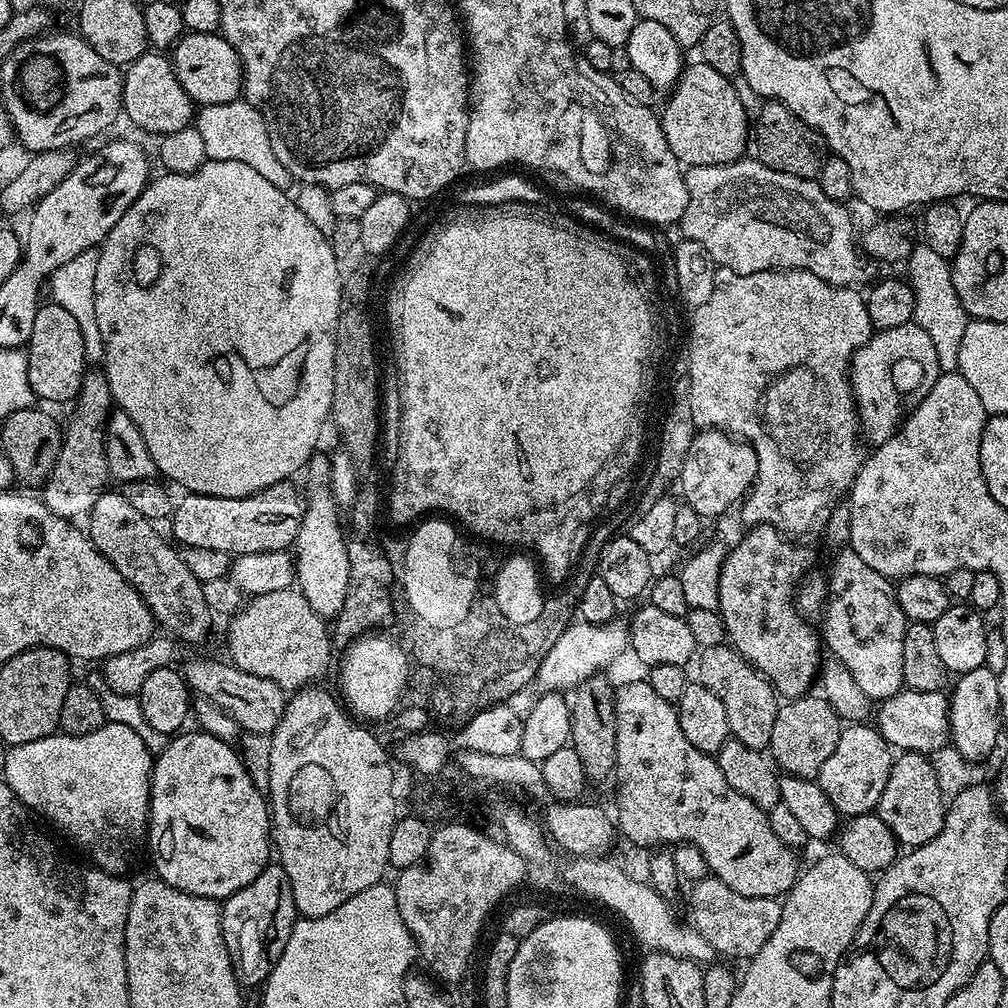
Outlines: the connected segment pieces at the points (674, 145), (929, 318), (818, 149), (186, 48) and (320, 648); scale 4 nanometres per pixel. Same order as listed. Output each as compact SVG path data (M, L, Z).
M703 62L689 63L680 73L669 96L664 110L660 112L663 133L667 145L679 163L686 168L729 164L745 155L744 147L750 144L750 112L742 106L738 98L738 87L729 77L718 74L714 66Z
M922 242L913 247L907 257L908 273L906 279L914 290L915 327L926 330L930 338L930 346L938 354L938 366L941 373L955 372L958 369L958 346L962 344L962 334L966 334L966 326L970 319L968 311L962 306L962 298L958 298L958 290L954 290L954 278L949 257L934 254L930 246Z
M777 100L761 103L754 112L754 148L755 159L761 160L770 170L790 174L794 178L816 180L820 175L830 149L824 143L822 134L818 134L802 118L795 116L791 110Z
M188 32L171 49L170 59L178 82L182 82L182 90L186 90L186 94L190 94L190 98L197 105L221 104L241 99L244 65L241 64L234 46L226 42L223 34Z
M295 588L251 597L227 622L228 656L246 674L268 678L285 693L307 688L328 668L334 645L325 617L310 610L310 602Z

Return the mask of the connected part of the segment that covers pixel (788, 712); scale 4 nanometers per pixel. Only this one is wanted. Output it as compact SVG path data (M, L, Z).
M805 694L789 699L777 707L774 731L770 733L770 742L767 746L767 751L770 753L775 767L781 773L789 776L801 776L804 780L816 780L819 777L822 765L826 763L826 758L830 758L830 754L834 754L834 746L838 746L838 738L842 727L840 716L824 700L824 697L820 694L812 695Z

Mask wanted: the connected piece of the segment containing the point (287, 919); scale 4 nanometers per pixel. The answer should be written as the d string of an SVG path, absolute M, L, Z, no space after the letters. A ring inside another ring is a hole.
M278 862L269 863L262 874L258 874L258 878L250 882L250 886L242 886L242 890L230 894L223 901L220 917L222 938L226 942L226 950L241 985L263 985L278 962L282 950L286 950L286 942L298 919L294 894L290 890L290 878L283 866Z

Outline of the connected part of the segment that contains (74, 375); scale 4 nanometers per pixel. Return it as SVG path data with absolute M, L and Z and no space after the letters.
M51 302L41 303L38 314L34 314L34 326L30 330L26 351L33 397L37 401L45 400L40 401L45 405L75 401L80 395L88 359L86 346L82 346L82 330L76 319L63 306Z

